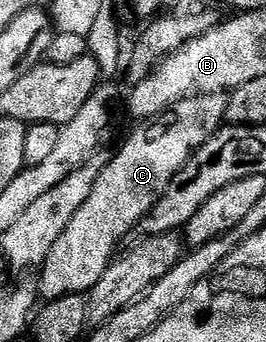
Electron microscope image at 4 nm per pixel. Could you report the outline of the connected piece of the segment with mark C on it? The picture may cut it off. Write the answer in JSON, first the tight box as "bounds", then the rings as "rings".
{"bounds":[37,94,227,301],"rings":[[[222,94],[192,95],[189,99],[180,100],[154,121],[136,126],[139,128],[120,145],[119,152],[108,158],[93,185],[93,193],[89,193],[85,205],[81,205],[81,209],[73,213],[73,221],[69,221],[65,233],[57,237],[57,245],[49,249],[49,257],[45,257],[38,272],[40,273],[39,279],[37,278],[38,294],[47,301],[60,299],[66,295],[86,296],[87,292],[93,289],[93,285],[97,285],[111,260],[116,258],[120,250],[119,242],[134,227],[138,228],[142,224],[144,217],[153,209],[153,205],[157,205],[159,198],[169,189],[171,178],[187,164],[189,157],[193,157],[193,153],[197,153],[197,149],[201,149],[201,145],[205,145],[205,141],[209,141],[209,137],[213,137],[215,132],[224,126],[226,114],[227,99]]]}

